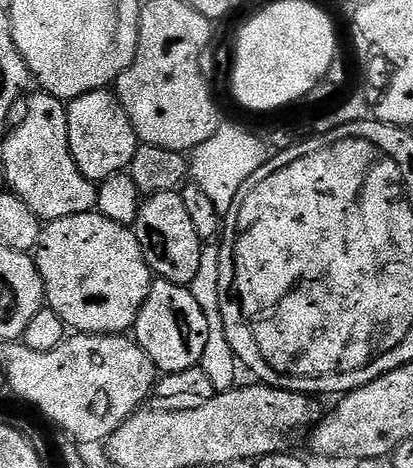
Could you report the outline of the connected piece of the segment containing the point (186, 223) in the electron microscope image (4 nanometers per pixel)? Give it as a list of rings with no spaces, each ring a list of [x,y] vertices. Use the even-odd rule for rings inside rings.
[[[180,191],[155,194],[142,199],[135,231],[143,250],[143,258],[154,277],[179,285],[191,284],[198,273],[203,241],[199,234],[195,234],[195,226],[183,207]]]

